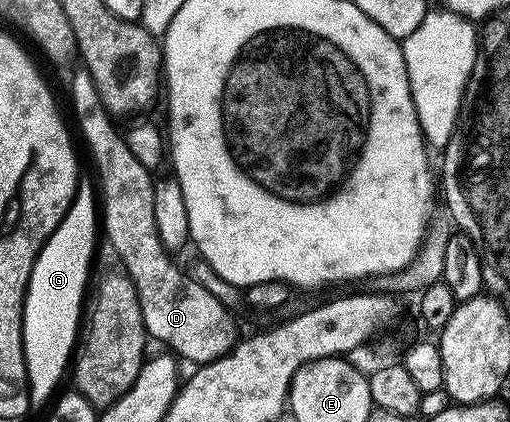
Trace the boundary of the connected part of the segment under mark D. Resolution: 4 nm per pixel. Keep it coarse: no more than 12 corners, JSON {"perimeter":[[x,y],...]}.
{"perimeter":[[90,73],[71,94],[103,230],[148,335],[194,365],[237,342],[230,311],[160,240],[150,169]]}

